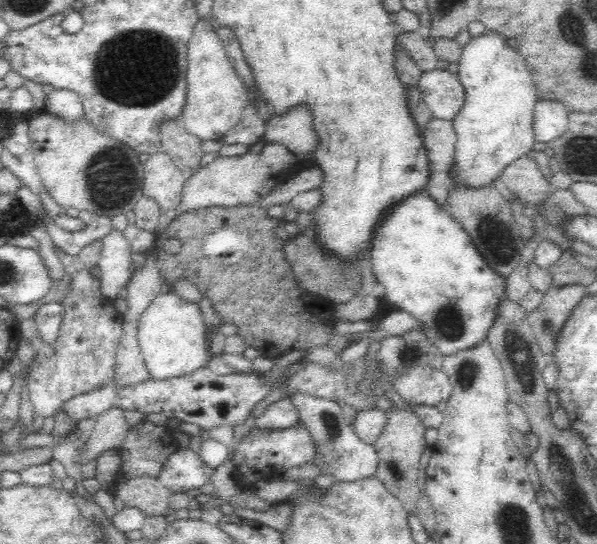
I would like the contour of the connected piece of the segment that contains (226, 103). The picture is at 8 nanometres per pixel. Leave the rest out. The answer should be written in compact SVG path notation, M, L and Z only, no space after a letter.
M209 16L200 17L188 42L188 71L186 76L186 103L182 110L181 124L186 132L204 140L220 140L238 124L243 109L250 98L245 86L235 72L218 34L209 23Z

